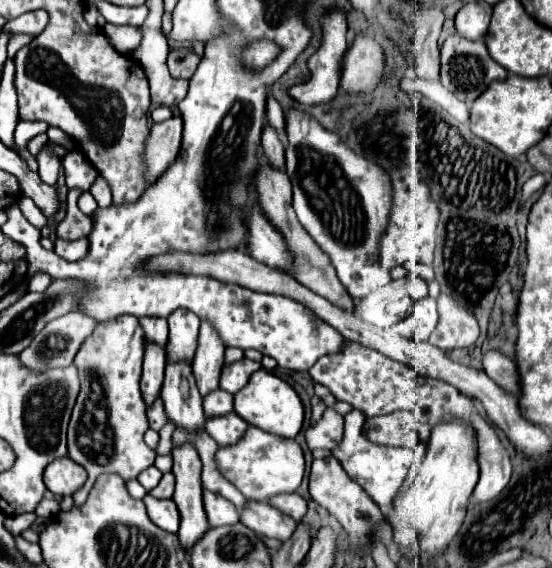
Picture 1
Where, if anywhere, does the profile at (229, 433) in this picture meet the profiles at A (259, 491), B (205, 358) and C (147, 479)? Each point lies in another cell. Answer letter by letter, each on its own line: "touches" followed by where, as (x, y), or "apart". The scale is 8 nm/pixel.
A: touches (237, 441)
B: apart
C: apart

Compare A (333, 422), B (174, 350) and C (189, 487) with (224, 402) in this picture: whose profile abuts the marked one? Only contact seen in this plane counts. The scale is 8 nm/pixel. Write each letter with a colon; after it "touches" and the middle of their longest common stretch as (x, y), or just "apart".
A: apart
B: apart
C: apart

